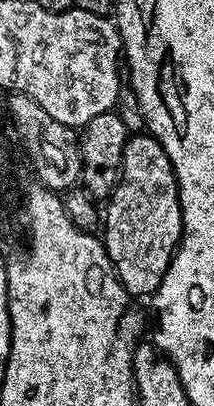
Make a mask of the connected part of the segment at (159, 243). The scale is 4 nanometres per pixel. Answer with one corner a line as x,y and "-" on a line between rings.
150,133
132,134
123,146
123,167
119,171
119,184
105,203
105,222
102,224
101,242
115,267
115,275
132,297
154,296
175,256
175,249
183,237
183,214
179,204
179,186
171,168
169,157
162,145

